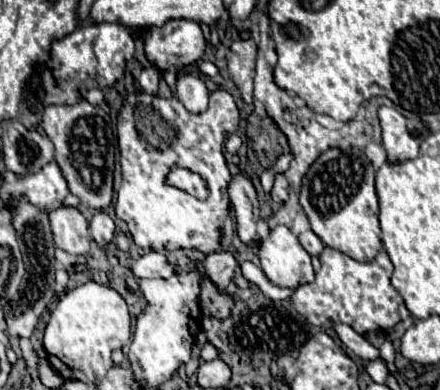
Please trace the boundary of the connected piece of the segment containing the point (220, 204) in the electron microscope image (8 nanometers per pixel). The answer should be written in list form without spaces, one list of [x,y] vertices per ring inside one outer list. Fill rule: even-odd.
[[[215,90],[211,94],[209,110],[203,114],[187,112],[175,96],[167,100],[159,96],[149,96],[145,92],[137,92],[125,100],[117,124],[123,184],[117,192],[115,212],[121,220],[127,222],[129,234],[137,246],[167,252],[189,248],[203,254],[221,250],[221,228],[229,214],[227,186],[231,182],[231,174],[223,158],[223,142],[225,134],[233,132],[237,124],[239,110],[235,106],[233,96],[225,90]],[[151,112],[159,114],[159,120],[163,122],[159,122],[159,126],[155,128],[155,134],[163,138],[161,146],[153,146],[139,132],[137,126],[145,118],[149,118],[147,122],[151,122]],[[173,164],[187,166],[189,170],[199,172],[207,180],[211,194],[205,202],[163,182],[167,170]]]

